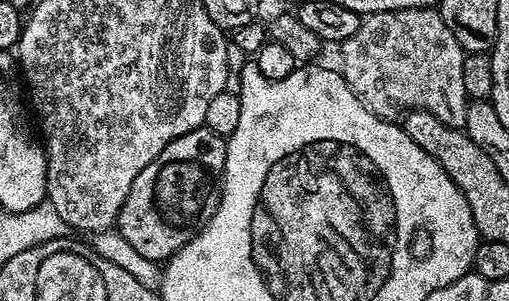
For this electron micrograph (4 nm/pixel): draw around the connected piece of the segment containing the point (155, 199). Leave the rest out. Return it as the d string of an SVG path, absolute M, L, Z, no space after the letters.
M199 128L179 135L154 161L147 163L117 216L116 230L147 259L164 263L197 236L199 226L215 215L221 198L221 179L225 176L227 141L215 131Z

